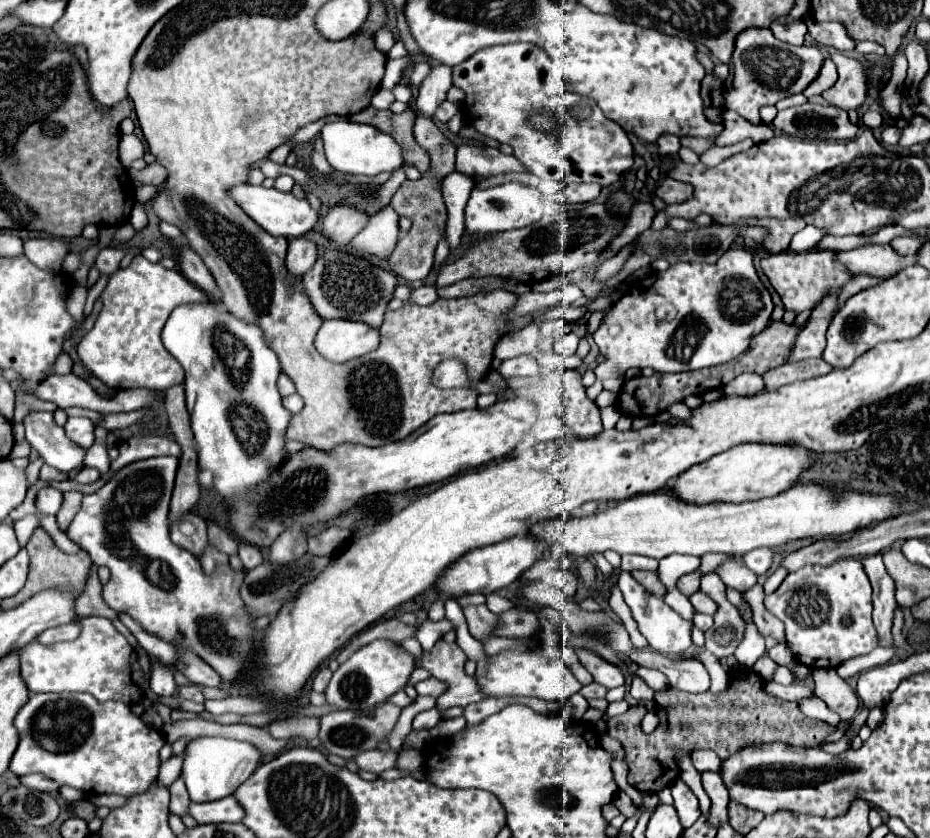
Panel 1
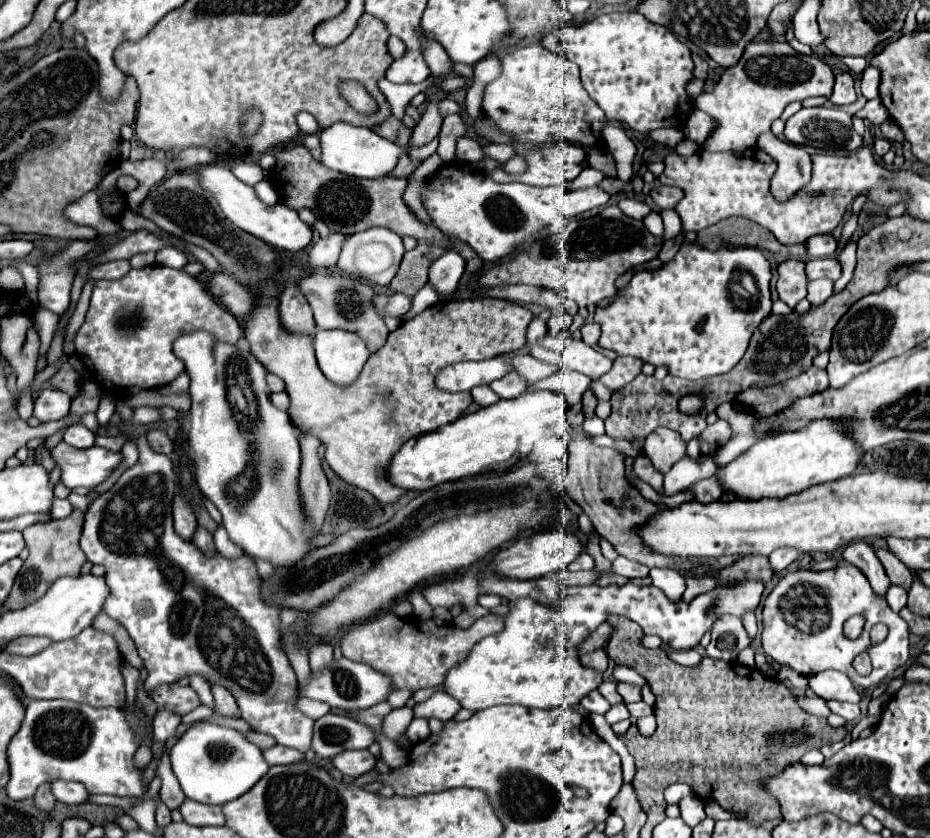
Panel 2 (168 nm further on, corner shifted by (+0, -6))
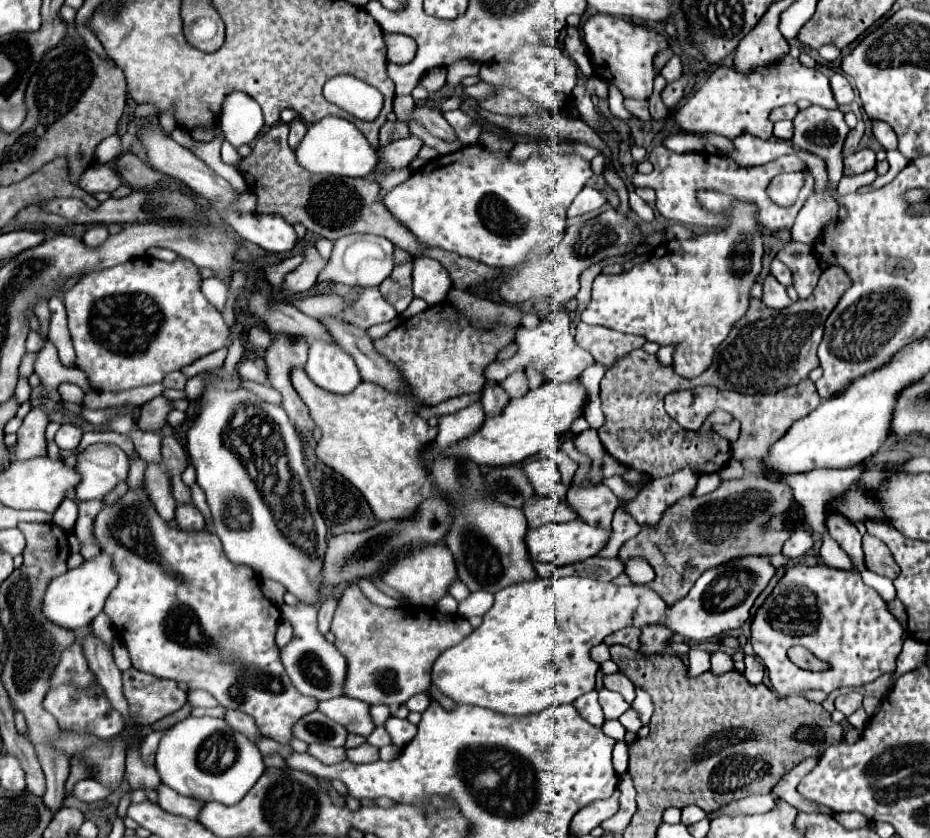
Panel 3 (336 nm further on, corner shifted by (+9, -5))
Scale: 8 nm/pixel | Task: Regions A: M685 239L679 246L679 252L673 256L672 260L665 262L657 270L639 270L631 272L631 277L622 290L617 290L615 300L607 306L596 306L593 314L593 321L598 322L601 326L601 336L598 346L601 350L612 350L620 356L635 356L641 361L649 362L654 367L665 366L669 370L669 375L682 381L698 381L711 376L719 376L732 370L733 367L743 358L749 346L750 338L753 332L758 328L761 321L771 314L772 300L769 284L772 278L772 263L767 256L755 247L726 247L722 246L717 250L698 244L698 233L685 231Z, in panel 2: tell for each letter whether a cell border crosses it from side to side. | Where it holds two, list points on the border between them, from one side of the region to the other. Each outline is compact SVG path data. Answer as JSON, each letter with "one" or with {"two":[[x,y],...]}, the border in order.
{"A":"one"}

